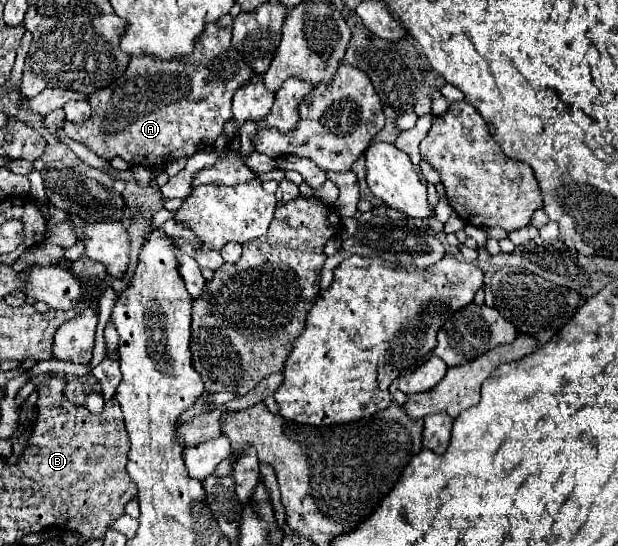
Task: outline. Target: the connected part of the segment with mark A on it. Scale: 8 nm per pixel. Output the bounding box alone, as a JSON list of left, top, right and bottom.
[63,23,257,167]

